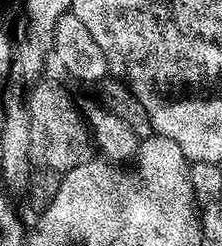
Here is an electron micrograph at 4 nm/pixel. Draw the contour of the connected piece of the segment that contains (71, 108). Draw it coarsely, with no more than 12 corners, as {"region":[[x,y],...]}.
{"region":[[59,81],[27,97],[32,162],[56,175],[92,160],[89,126]]}

